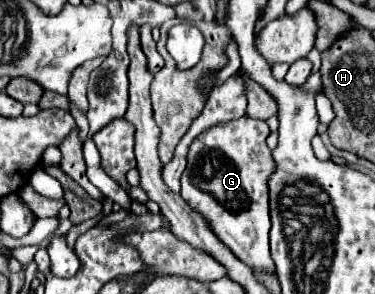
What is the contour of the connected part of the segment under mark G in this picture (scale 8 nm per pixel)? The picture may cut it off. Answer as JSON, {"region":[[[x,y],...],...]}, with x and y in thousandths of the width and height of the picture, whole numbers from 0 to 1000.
{"region":[[[648,395],[637,408],[616,408],[611,422],[589,422],[589,435],[557,435],[547,463],[531,463],[515,483],[515,503],[504,503],[504,558],[499,578],[483,599],[483,667],[488,680],[536,721],[547,748],[557,748],[568,789],[579,810],[616,844],[616,857],[653,891],[664,912],[707,912],[723,925],[733,912],[723,864],[717,864],[717,605],[739,578],[739,558],[728,558],[723,510],[712,497],[717,429],[701,408],[675,408],[664,395]]]}

